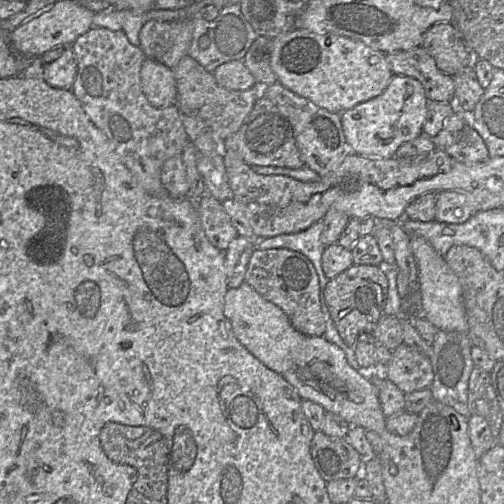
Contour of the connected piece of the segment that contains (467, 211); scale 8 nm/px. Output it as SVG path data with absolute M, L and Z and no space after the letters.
M441 191L436 193L435 221L461 224L475 214L473 199L464 192Z

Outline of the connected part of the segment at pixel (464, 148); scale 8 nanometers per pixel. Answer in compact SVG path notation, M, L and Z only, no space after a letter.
M466 125L459 131L444 151L456 161L468 166L483 163L489 158L483 139L471 125Z

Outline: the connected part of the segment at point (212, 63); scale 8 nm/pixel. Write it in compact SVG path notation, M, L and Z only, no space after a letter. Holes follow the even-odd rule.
M239 3L227 4L225 7L219 10L218 16L213 21L208 22L203 19L196 19L196 14L192 20L193 32L190 47L188 49L188 55L210 73L224 63L235 60L243 60L252 43L258 38L251 25L241 13ZM203 36L207 36L209 38L210 44L206 49L201 50L199 47L199 39Z

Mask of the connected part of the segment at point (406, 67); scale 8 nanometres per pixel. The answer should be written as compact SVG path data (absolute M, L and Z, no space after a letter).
M419 46L385 54L385 59L393 75L407 76L419 81L428 101L451 102L453 100L453 77L441 72L424 48Z

